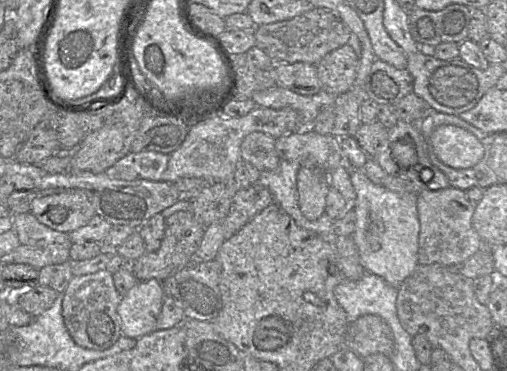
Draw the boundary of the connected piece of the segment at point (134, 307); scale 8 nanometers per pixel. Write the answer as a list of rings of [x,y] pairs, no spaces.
[[[157,279],[137,281],[122,296],[117,308],[123,335],[138,339],[158,330],[157,320],[164,297],[162,281]]]

